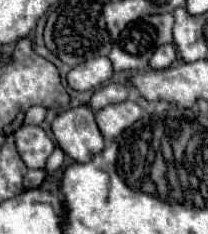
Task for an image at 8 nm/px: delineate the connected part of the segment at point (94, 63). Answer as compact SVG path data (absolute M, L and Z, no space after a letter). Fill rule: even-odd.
M96 57L90 59L78 67L74 67L68 73L68 85L76 91L88 91L96 89L102 83L110 81L112 77L112 63L108 57Z

